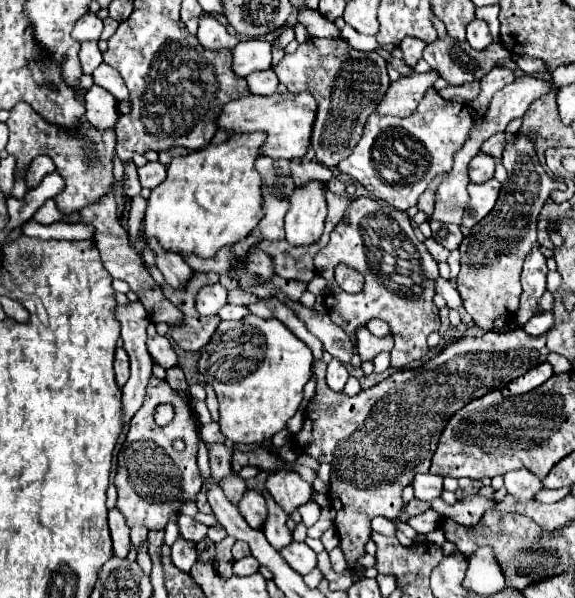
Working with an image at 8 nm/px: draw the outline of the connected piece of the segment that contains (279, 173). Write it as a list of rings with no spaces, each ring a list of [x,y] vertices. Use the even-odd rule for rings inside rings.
[[[258,157],[256,169],[264,179],[264,219],[258,225],[260,237],[268,241],[284,239],[284,215],[288,211],[288,197],[294,191],[290,177],[290,161]]]

